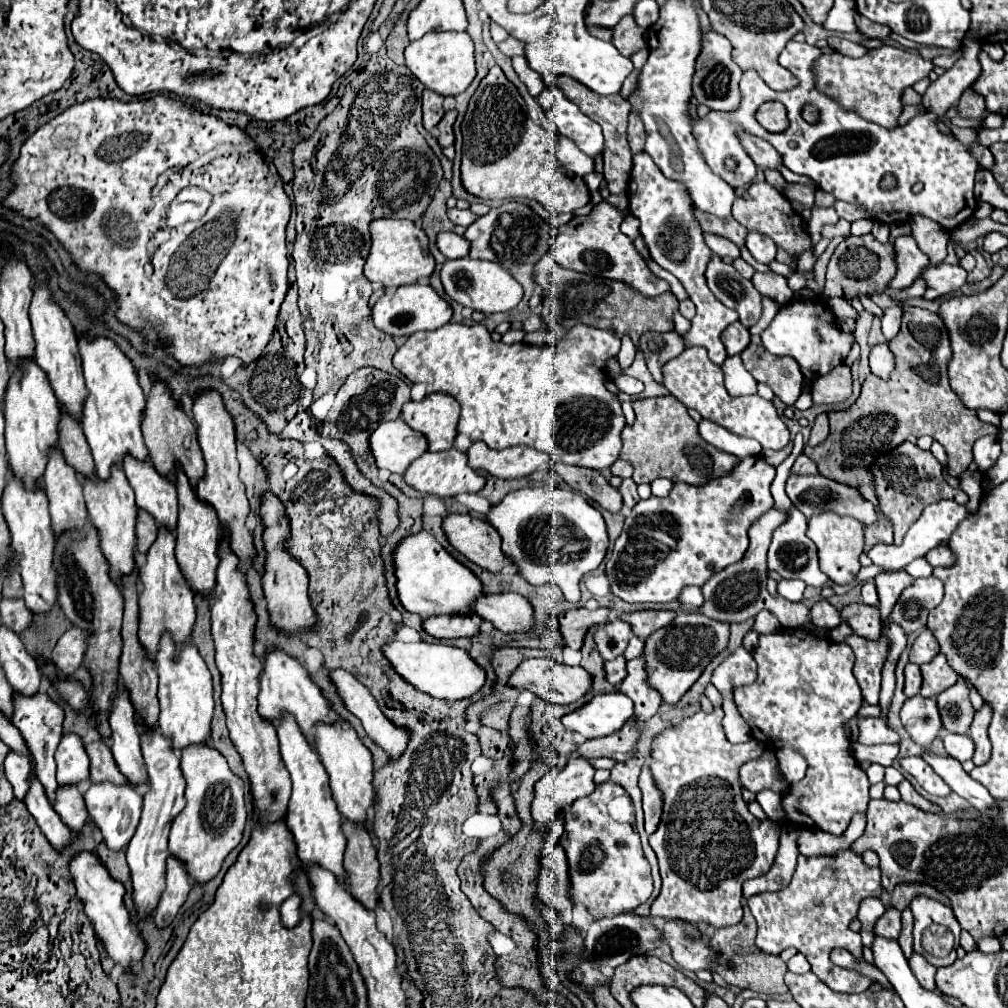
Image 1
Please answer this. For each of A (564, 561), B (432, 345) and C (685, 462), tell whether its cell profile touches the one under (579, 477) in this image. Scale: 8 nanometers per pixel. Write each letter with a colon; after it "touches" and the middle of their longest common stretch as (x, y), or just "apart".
A: touches (574, 490)
B: touches (576, 465)
C: apart

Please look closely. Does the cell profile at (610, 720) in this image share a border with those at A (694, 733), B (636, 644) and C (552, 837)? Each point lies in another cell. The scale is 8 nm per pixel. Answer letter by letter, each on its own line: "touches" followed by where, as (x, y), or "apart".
A: apart
B: apart
C: apart

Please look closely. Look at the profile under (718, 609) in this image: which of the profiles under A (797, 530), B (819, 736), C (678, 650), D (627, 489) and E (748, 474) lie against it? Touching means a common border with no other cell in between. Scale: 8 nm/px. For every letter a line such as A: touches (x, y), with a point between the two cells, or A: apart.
A: touches (773, 532)
B: touches (791, 627)
C: touches (713, 618)
D: apart
E: touches (746, 549)

